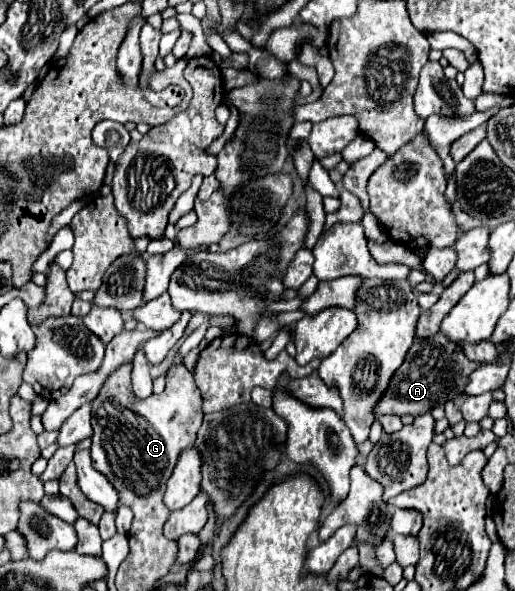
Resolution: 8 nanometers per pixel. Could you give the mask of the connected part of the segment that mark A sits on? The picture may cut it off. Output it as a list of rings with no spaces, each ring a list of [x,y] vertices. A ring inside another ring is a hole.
[[[437,333],[435,337],[427,337],[427,339],[415,337],[403,365],[395,371],[395,377],[391,377],[391,385],[387,387],[387,393],[383,393],[383,397],[377,401],[375,417],[387,413],[421,415],[421,413],[429,413],[437,405],[443,407],[443,403],[453,401],[463,393],[467,385],[467,377],[481,365],[483,363],[471,361],[463,353],[463,347],[451,345],[451,341],[443,337],[443,333]]]

